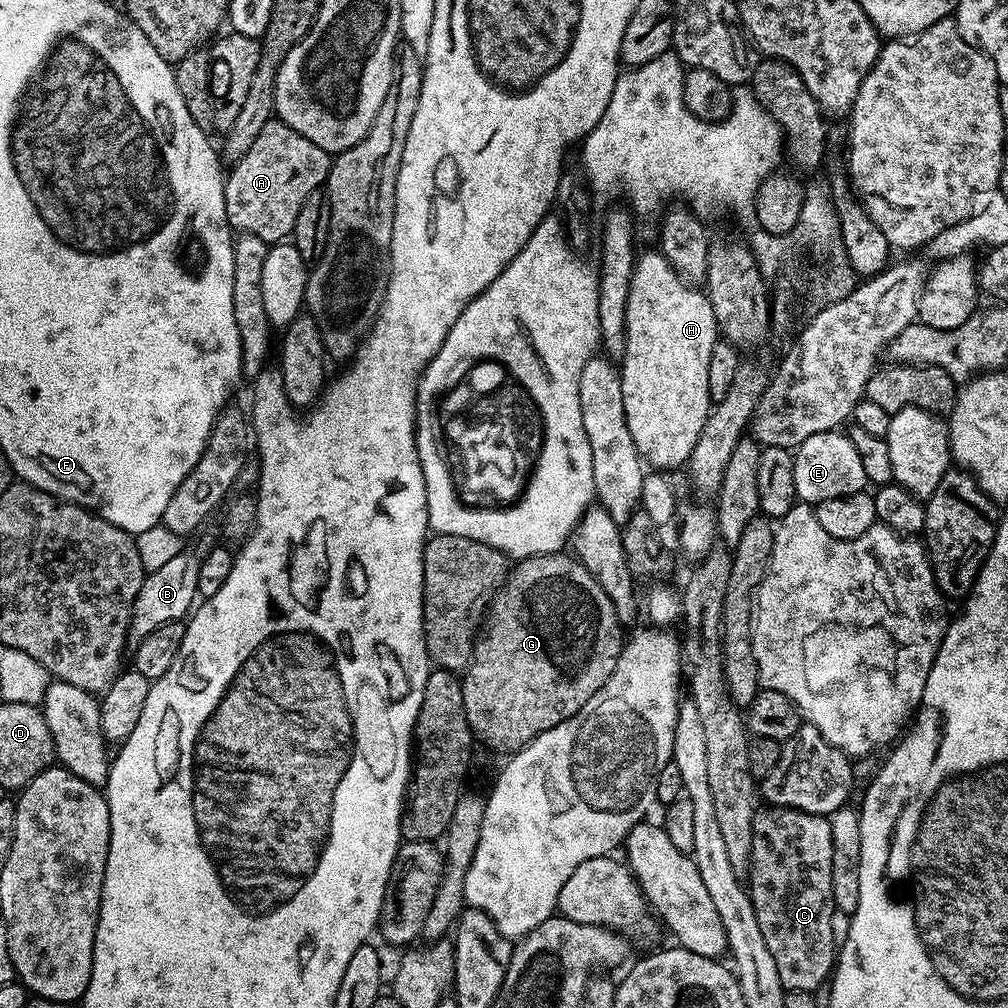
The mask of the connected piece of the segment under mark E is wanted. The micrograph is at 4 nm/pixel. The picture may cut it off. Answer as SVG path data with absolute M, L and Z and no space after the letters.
M833 430L806 438L794 452L794 490L797 501L815 506L826 498L846 498L869 487L866 470L858 459L854 442L843 431Z

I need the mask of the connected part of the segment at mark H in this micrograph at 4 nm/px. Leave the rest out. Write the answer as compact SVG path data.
M653 250L653 252L641 251L637 255L636 268L630 278L630 298L626 298L626 354L624 359L619 361L618 371L622 394L624 395L626 426L630 426L630 438L634 438L634 446L645 465L651 466L656 470L668 470L664 468L683 469L687 465L690 454L694 450L694 442L698 442L698 434L702 434L702 426L706 426L706 418L714 403L706 386L706 374L710 370L710 350L714 350L717 339L718 333L716 331L714 310L710 306L707 295L699 287L684 281L670 266L670 262L664 257L663 252L659 250Z

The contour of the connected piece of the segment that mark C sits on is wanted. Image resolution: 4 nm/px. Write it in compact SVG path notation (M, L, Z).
M757 807L752 819L752 861L748 867L746 887L752 897L754 914L766 938L766 947L778 966L778 978L789 992L815 993L831 977L838 959L838 945L834 940L831 916L832 903L832 839L830 819L803 812L800 808Z

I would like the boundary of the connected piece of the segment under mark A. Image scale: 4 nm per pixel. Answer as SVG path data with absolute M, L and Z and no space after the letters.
M273 118L262 126L258 138L254 138L254 144L250 150L236 164L231 165L224 182L224 201L226 202L226 214L228 225L240 234L257 236L269 242L280 242L291 237L292 228L298 218L298 210L302 210L302 202L317 191L327 181L330 167L329 153L324 152L310 138L302 138L298 130L283 124L279 118Z

